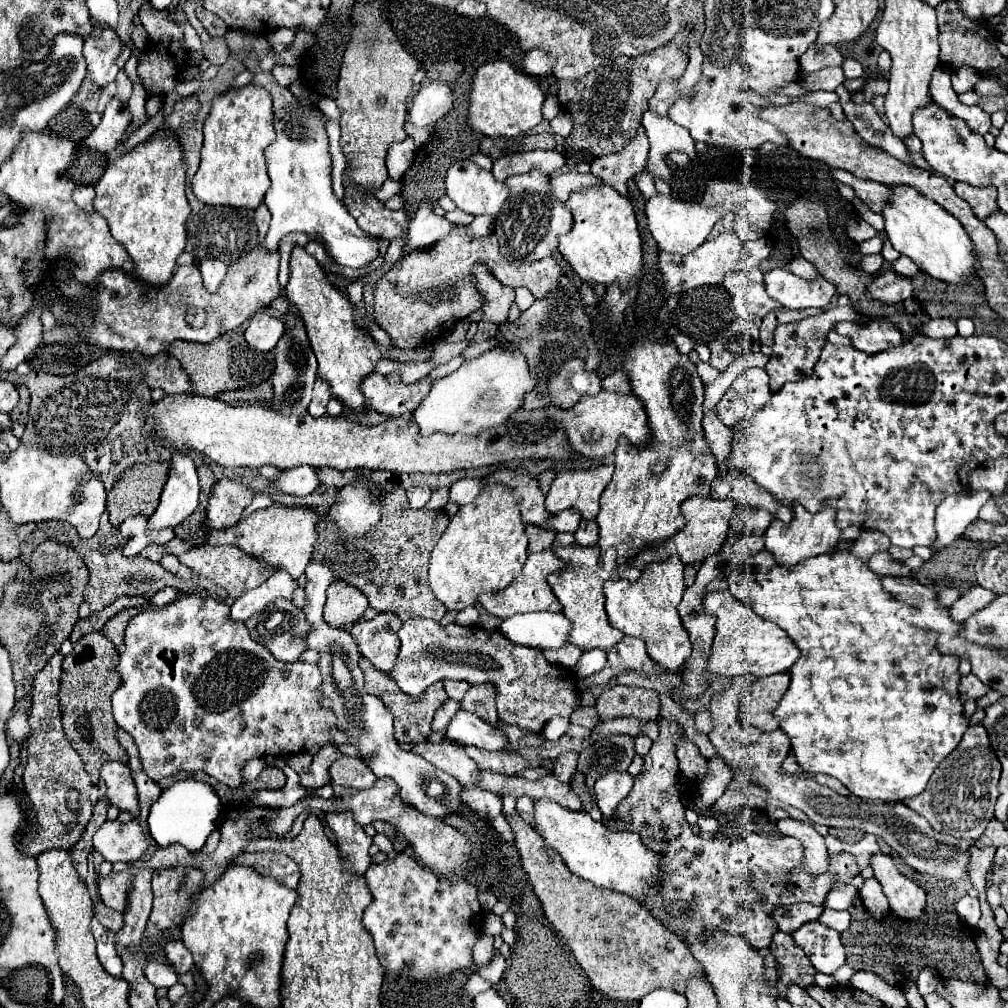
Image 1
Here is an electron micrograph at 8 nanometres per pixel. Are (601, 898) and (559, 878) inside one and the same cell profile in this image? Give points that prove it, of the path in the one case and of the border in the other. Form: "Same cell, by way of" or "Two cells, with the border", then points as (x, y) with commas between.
Same cell, by way of (579, 888)

